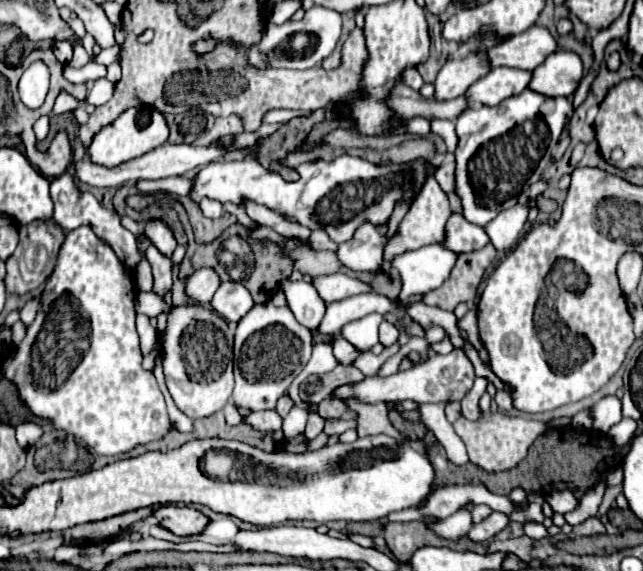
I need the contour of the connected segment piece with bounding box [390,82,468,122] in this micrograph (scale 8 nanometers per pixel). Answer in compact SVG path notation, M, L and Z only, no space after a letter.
M398 82L394 86L390 106L400 120L424 116L424 118L448 118L452 122L456 122L456 118L468 108L468 106L464 106L462 96L452 98L448 102L436 102L436 100L428 100L428 98L420 96L416 90L412 90L410 86L406 86L402 82Z

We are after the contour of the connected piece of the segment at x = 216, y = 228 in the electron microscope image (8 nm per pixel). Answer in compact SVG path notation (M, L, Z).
M184 198L184 208L186 208L188 216L190 216L190 224L194 228L194 236L196 236L198 242L212 242L214 238L218 238L222 234L224 228L228 228L232 222L236 222L232 214L224 214L218 220L204 218L204 214L200 212L198 204L192 202L192 198Z

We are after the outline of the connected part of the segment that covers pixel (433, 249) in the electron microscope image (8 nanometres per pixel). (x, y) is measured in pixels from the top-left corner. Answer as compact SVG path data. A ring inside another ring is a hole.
M440 244L422 246L420 250L396 256L390 264L402 278L400 302L412 294L426 294L430 290L436 290L448 278L454 262L456 254L442 248Z

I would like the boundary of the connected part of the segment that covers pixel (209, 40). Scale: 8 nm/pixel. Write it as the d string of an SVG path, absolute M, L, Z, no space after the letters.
M204 36L204 38L198 38L192 44L192 50L198 56L206 56L206 54L212 54L218 46L222 46L222 40L220 38L216 38L216 36Z

